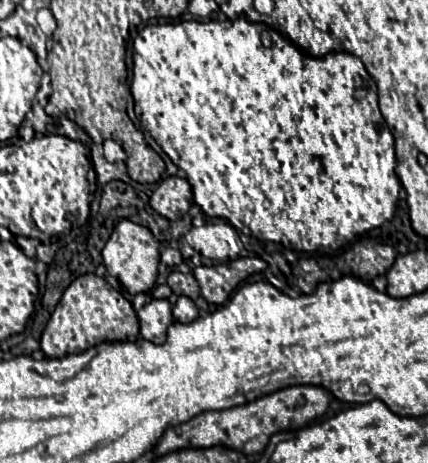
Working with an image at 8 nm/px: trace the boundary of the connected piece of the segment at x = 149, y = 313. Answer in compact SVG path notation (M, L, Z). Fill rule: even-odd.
M153 299L151 303L147 303L145 307L141 307L137 311L137 317L141 323L143 339L147 339L155 345L163 345L167 327L173 323L171 303L167 299Z

